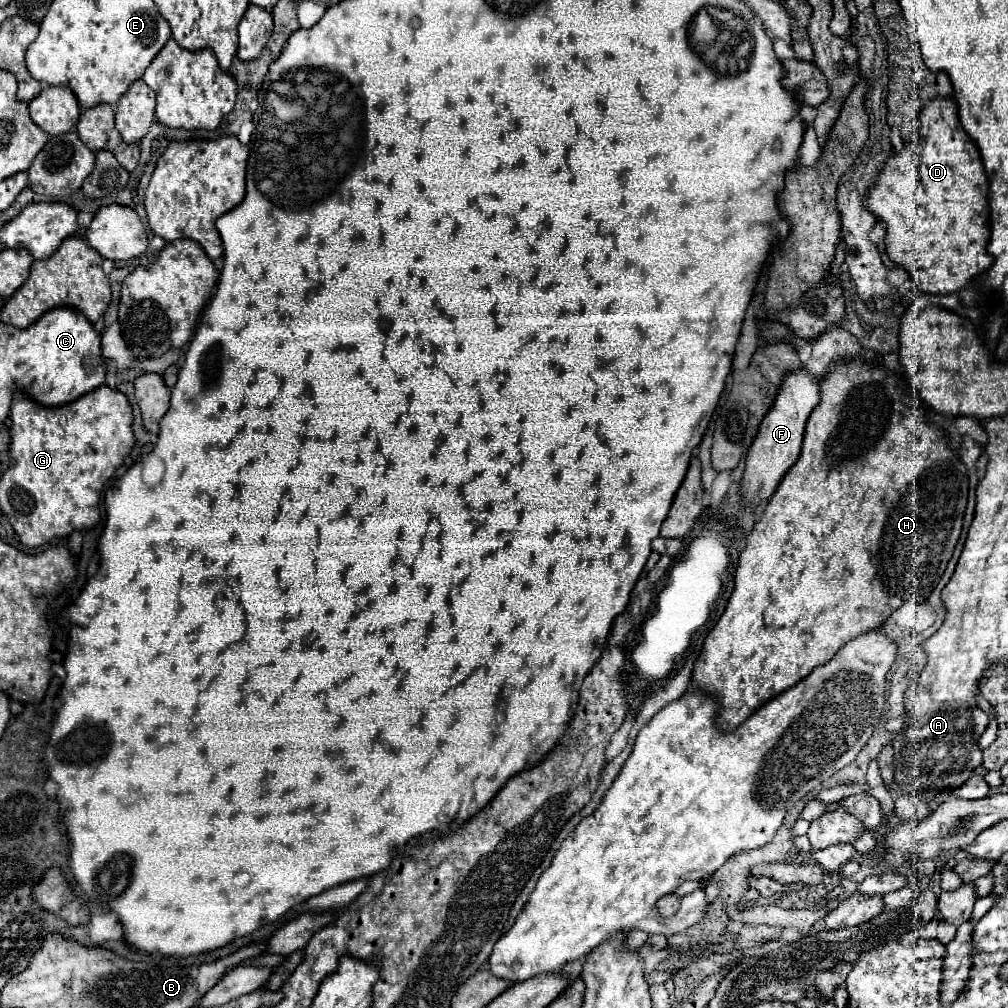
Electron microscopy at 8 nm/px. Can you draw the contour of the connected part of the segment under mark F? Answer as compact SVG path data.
M800 367L798 371L788 371L784 375L778 387L778 395L770 407L770 413L766 413L766 419L762 419L758 435L754 437L754 443L750 445L750 451L746 455L746 471L742 477L744 503L760 505L774 493L784 473L796 463L800 455L806 419L810 417L810 413L818 403L820 403L820 383L806 367Z

